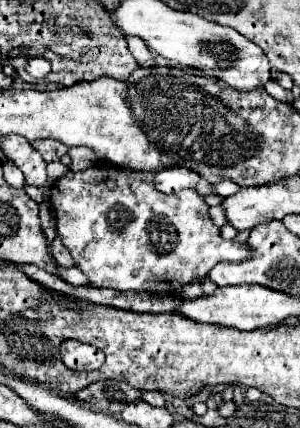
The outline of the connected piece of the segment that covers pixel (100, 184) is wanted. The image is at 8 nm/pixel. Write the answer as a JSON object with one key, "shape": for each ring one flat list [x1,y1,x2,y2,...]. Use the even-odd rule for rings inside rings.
{"shape":[[95,164,81,172,67,172,51,188,51,206,55,210,57,232,71,252,75,266,89,278,93,286,113,288,119,292,179,292,183,286,193,282,197,276,197,266,209,270,219,262,239,262,251,256,247,242,225,240,219,226,209,218,209,206,205,198,195,192,163,194,153,186,151,172,123,170,113,164]]}

